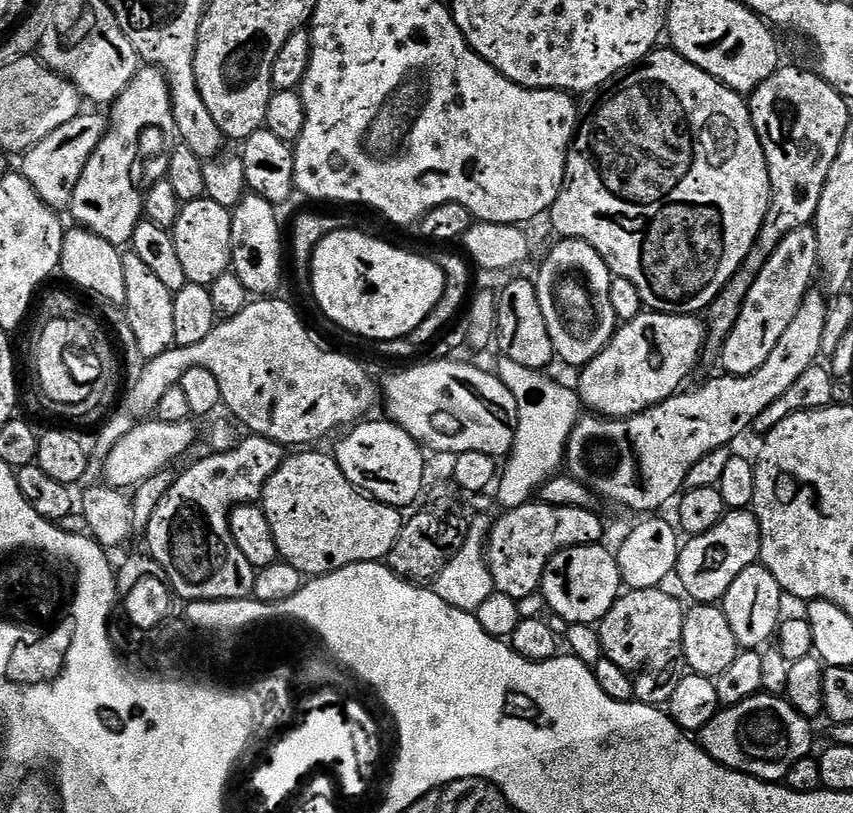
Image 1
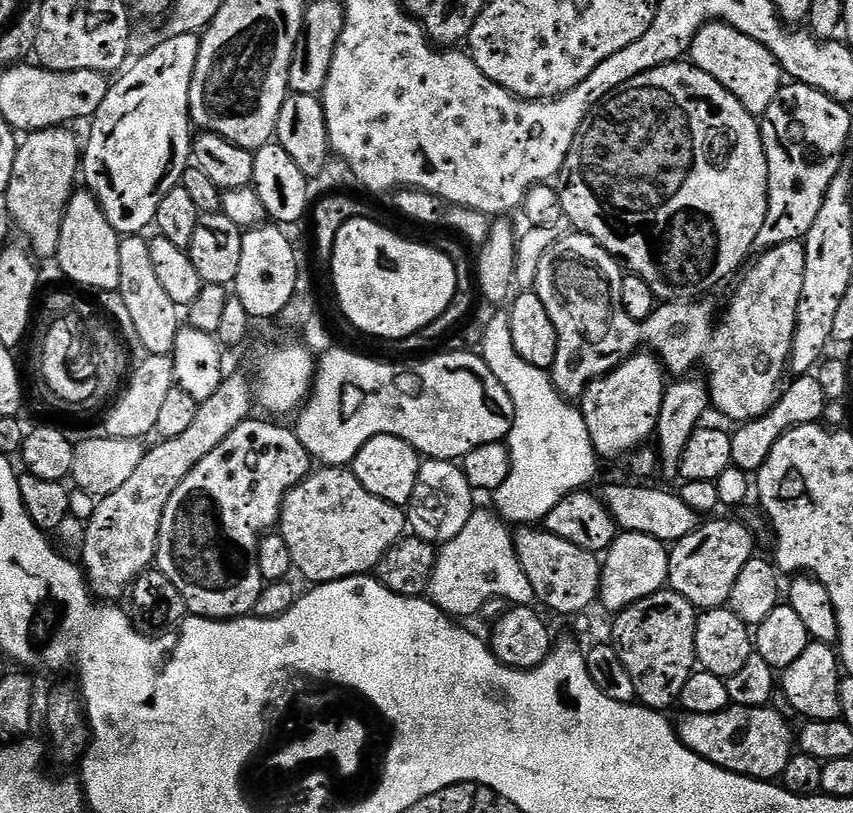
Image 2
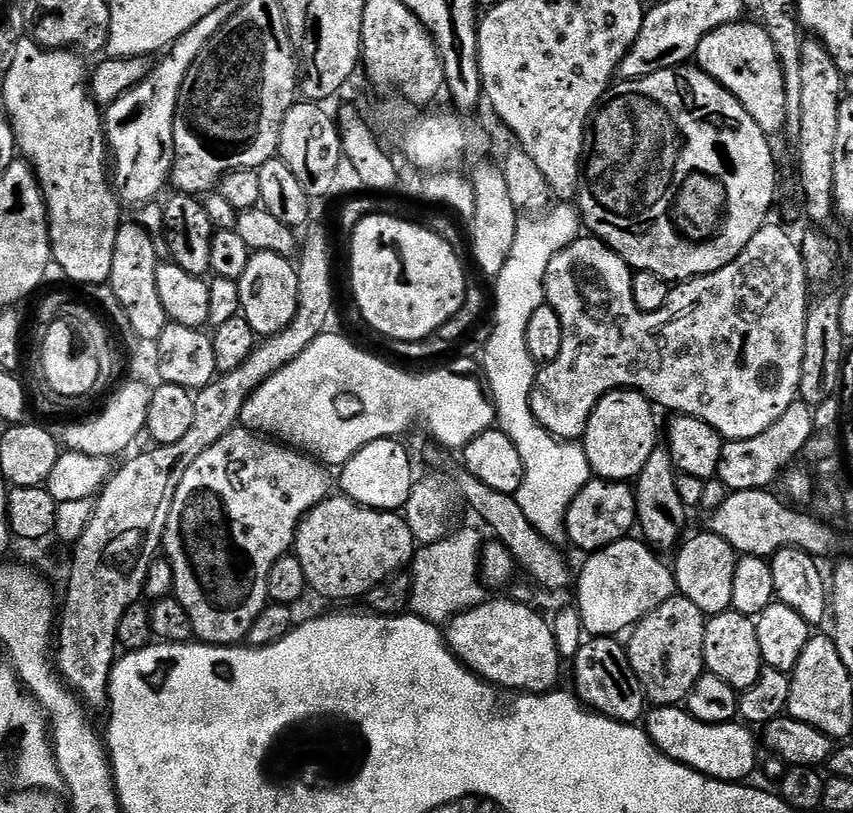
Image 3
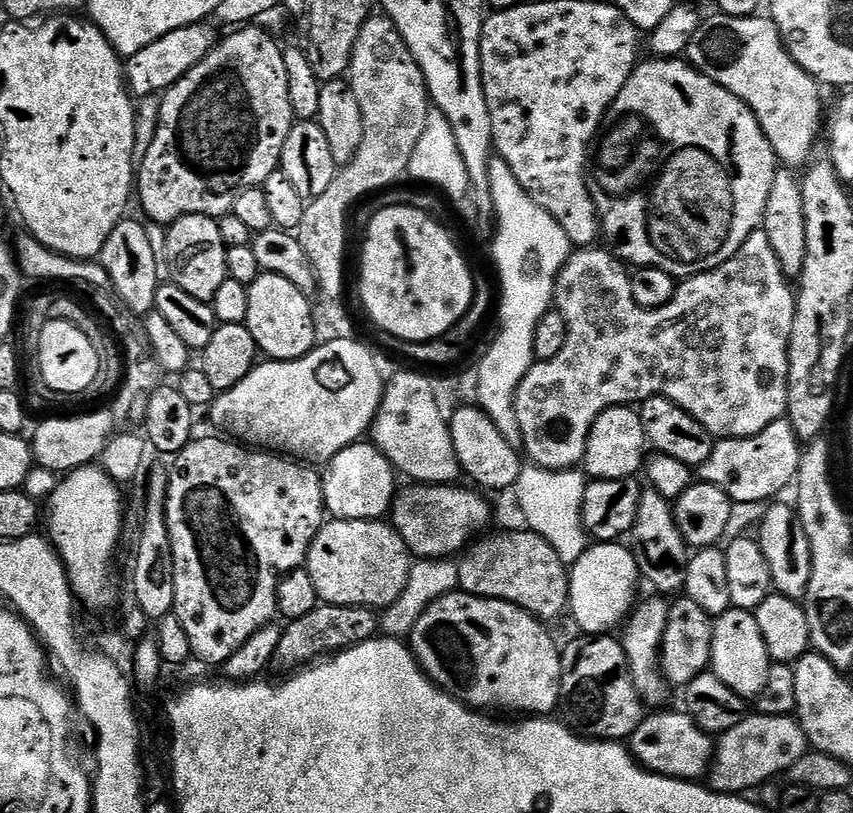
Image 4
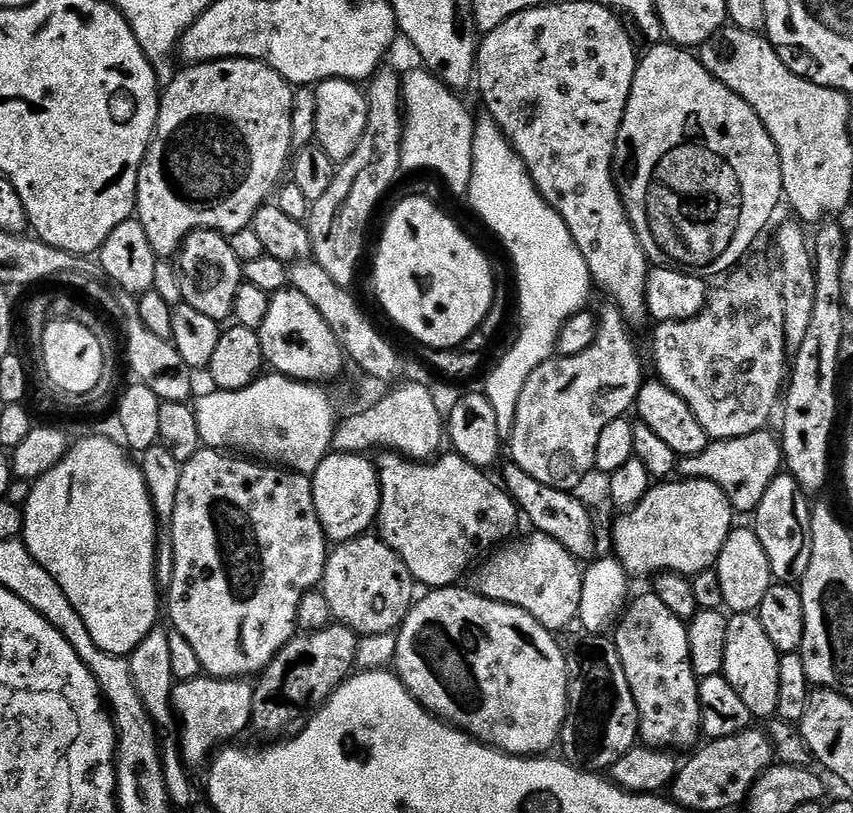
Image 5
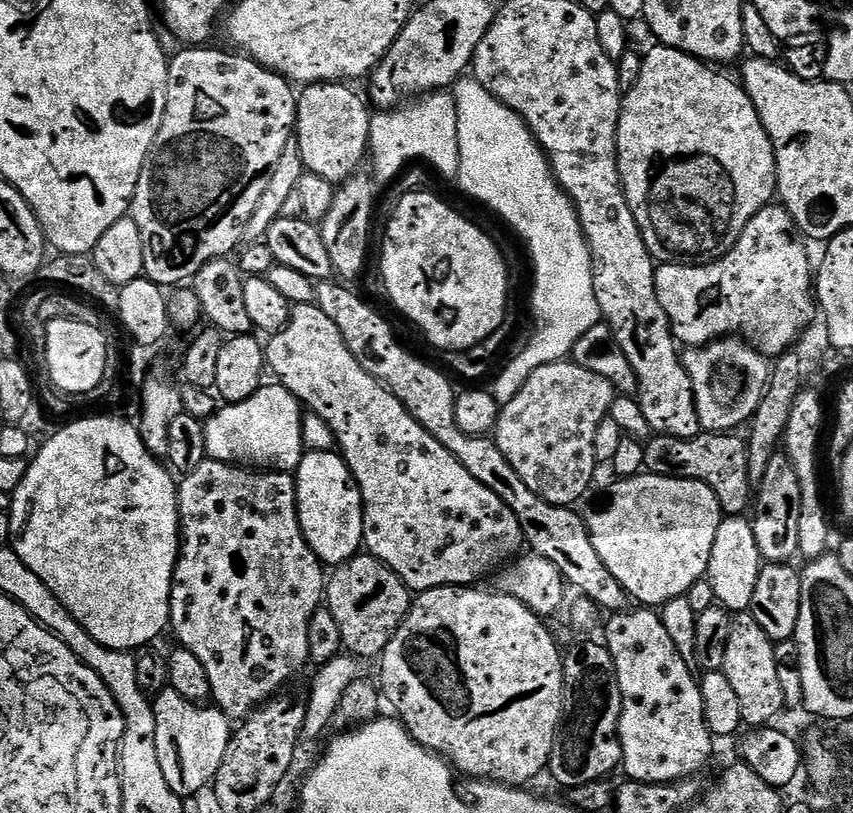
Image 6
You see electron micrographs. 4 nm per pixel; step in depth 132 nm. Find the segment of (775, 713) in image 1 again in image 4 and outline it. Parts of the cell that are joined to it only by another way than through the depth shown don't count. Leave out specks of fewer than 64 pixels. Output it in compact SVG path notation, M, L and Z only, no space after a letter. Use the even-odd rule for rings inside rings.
M662 710L647 715L628 739L628 748L641 767L659 776L689 782L701 779L711 767L715 741L703 731L689 713Z

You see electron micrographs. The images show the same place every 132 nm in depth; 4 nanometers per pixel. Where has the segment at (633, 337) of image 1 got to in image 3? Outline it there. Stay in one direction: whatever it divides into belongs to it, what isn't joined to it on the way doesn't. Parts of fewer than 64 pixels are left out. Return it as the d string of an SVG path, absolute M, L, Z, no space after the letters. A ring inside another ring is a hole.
M619 388L602 397L594 406L582 437L593 477L621 482L635 481L642 466L646 466L646 461L650 459L650 454L654 454L658 447L656 415L658 412L652 401L633 388Z

